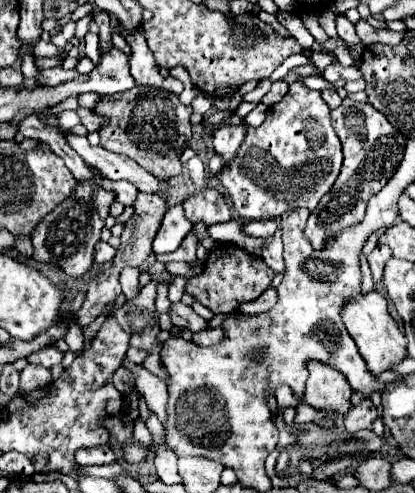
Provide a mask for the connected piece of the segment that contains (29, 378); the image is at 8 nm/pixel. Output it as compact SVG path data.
M28 363L24 371L20 371L20 391L34 391L46 387L50 383L50 369L42 365Z

